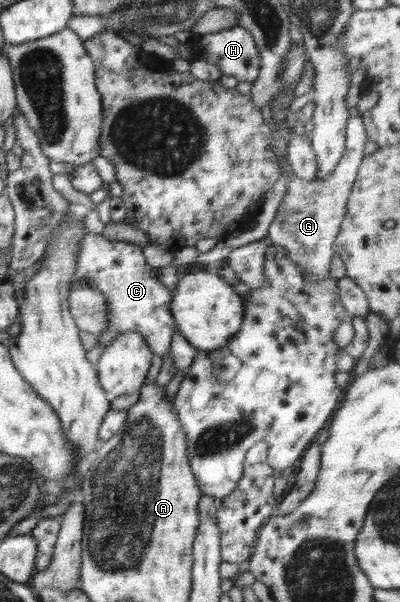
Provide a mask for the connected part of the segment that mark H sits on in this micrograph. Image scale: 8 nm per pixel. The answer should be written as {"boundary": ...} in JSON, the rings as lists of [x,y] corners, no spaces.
{"boundary":[[[235,27],[201,37],[196,59],[208,62],[239,82],[253,84],[260,69],[259,51],[249,30]]]}

